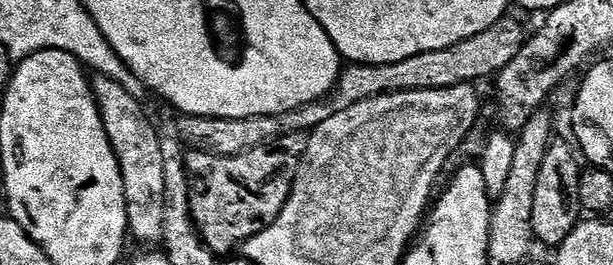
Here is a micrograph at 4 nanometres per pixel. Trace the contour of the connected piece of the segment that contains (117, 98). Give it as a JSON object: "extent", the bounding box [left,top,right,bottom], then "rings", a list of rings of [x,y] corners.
{"extent":[92,77,165,243],"rings":[[[104,77],[92,80],[93,100],[101,115],[101,125],[105,130],[109,145],[117,159],[117,171],[121,175],[121,193],[125,198],[125,212],[129,222],[127,231],[141,243],[162,242],[165,234],[165,174],[163,173],[162,138],[149,124],[147,116],[141,112],[134,96],[124,87]]]}

